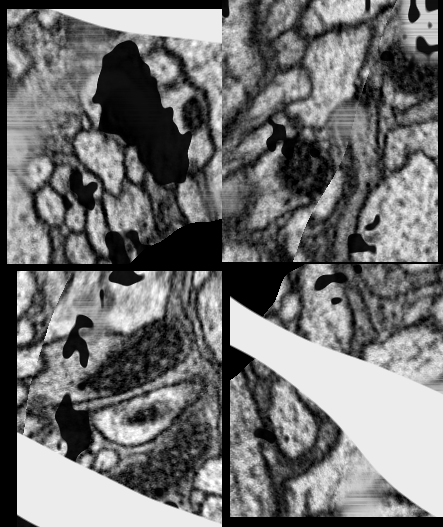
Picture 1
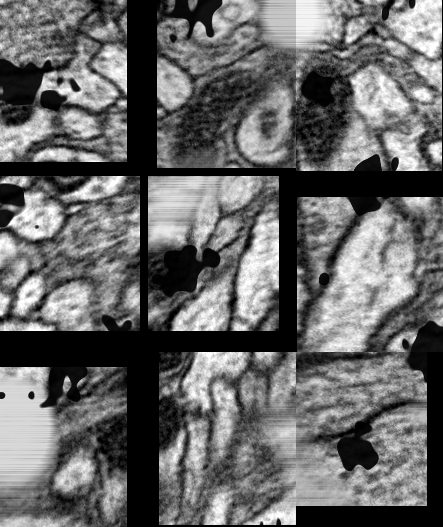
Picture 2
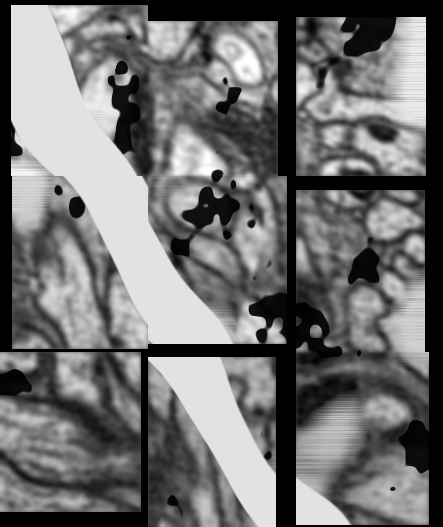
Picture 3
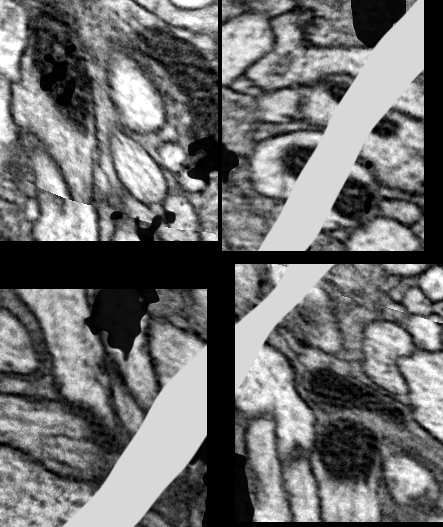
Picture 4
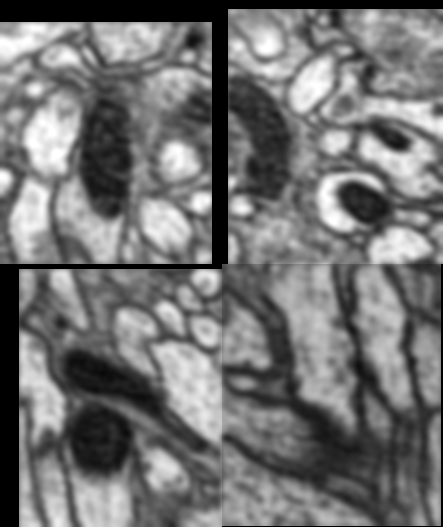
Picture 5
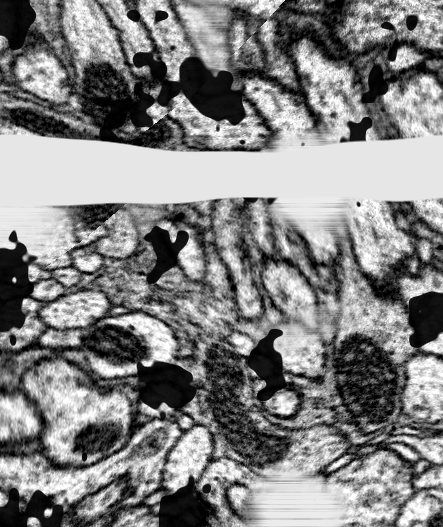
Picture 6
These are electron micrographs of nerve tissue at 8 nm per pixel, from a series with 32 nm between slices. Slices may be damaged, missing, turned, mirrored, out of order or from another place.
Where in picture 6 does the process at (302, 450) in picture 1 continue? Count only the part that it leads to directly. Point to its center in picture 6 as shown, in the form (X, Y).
(423, 114)

